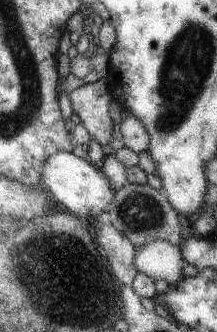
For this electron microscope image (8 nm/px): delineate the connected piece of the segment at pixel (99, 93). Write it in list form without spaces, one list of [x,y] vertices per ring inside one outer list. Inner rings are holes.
[[[104,77],[96,83],[84,84],[69,94],[74,111],[82,120],[84,128],[105,150],[113,140],[113,120],[109,111],[110,100],[113,98],[106,79]]]

